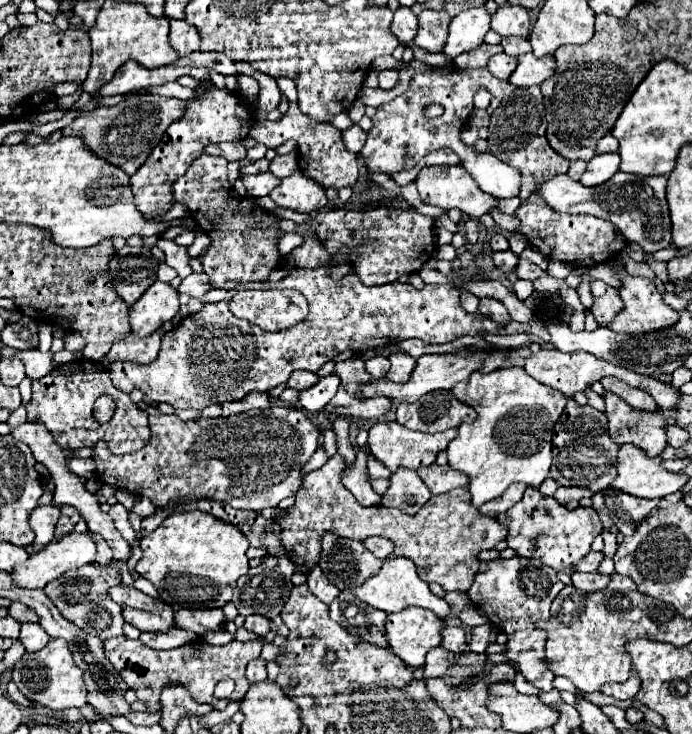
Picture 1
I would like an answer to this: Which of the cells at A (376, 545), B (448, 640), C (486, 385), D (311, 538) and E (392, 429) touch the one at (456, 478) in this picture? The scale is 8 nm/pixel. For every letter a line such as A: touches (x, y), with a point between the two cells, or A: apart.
A: apart
B: apart
C: touches (462, 471)
D: touches (449, 490)
E: touches (425, 466)

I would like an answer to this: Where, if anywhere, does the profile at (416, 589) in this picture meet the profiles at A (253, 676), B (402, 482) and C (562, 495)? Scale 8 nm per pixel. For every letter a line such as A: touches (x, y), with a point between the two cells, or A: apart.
A: apart
B: apart
C: apart

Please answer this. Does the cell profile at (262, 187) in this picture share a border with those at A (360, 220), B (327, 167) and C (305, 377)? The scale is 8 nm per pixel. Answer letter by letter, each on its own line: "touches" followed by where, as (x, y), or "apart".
A: apart
B: apart
C: apart

